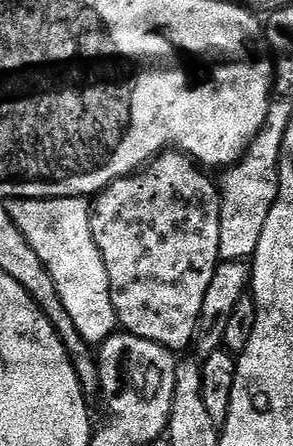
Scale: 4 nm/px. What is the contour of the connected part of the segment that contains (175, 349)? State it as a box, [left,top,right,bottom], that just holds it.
[89,150,221,354]

